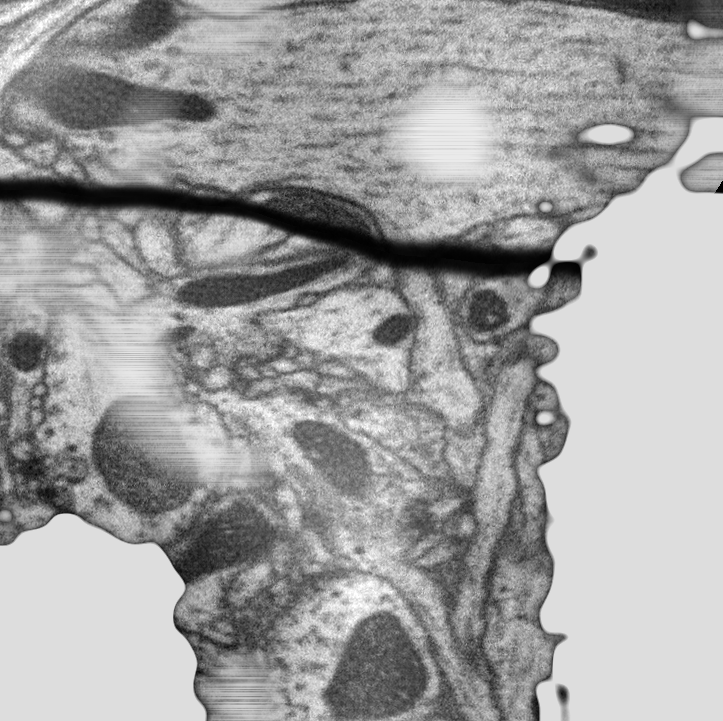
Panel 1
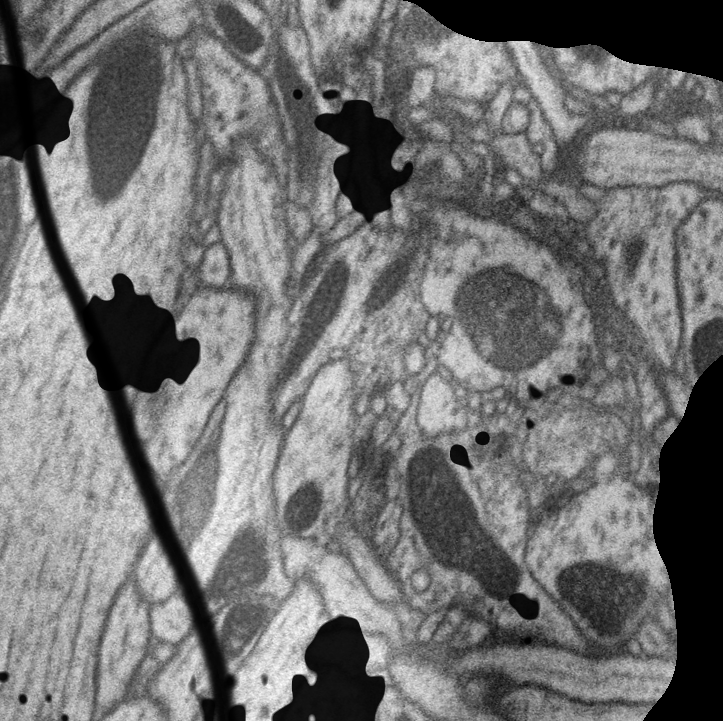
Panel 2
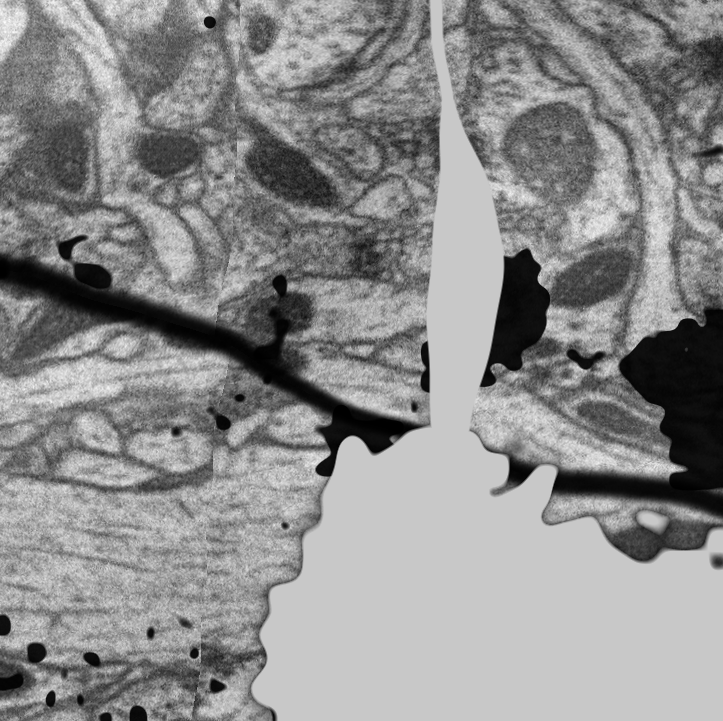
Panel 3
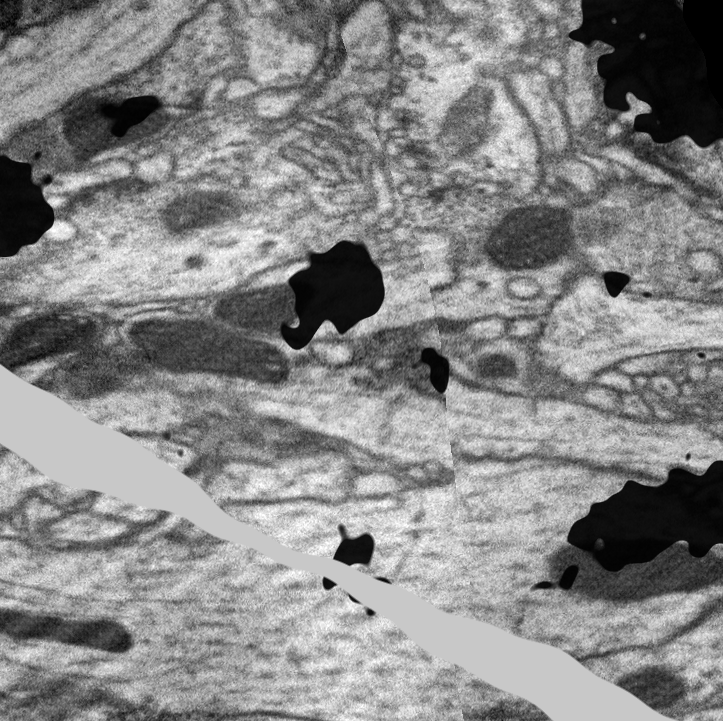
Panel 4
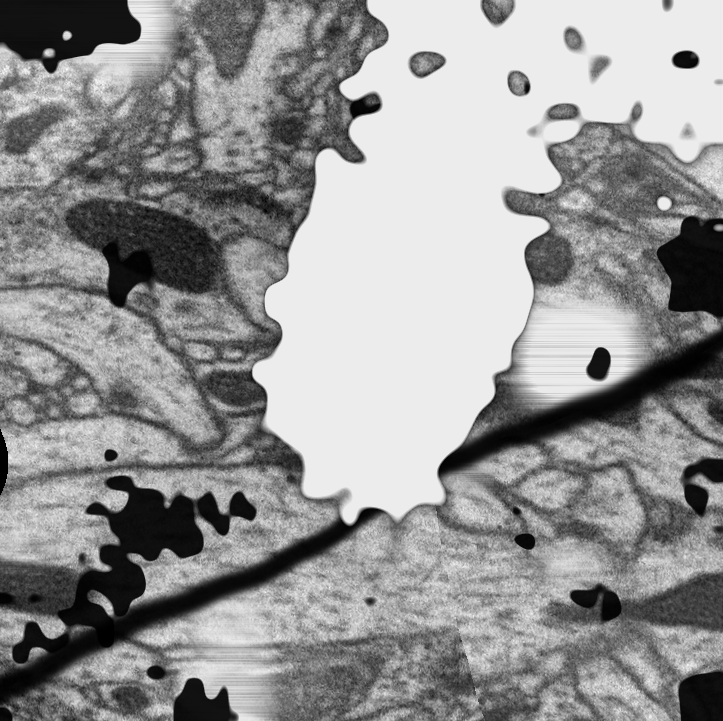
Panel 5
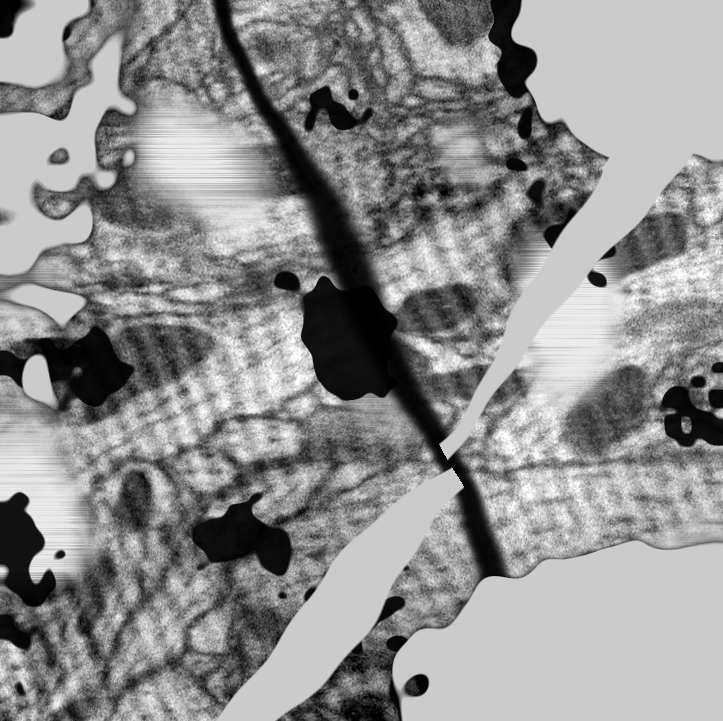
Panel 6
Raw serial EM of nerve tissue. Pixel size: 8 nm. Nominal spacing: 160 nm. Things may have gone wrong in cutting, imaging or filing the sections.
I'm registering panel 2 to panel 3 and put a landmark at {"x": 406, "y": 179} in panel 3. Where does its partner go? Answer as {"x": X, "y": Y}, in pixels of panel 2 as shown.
{"x": 470, "y": 411}

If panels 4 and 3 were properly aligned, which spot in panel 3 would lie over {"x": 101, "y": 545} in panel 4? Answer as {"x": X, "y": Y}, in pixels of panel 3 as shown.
{"x": 163, "y": 491}

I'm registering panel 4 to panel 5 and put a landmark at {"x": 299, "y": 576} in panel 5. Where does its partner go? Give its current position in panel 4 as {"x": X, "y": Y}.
{"x": 353, "y": 655}

